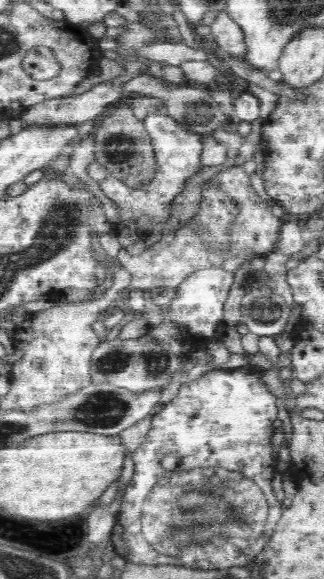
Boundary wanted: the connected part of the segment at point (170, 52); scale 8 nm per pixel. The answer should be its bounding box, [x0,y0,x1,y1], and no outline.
[135,42,209,66]

